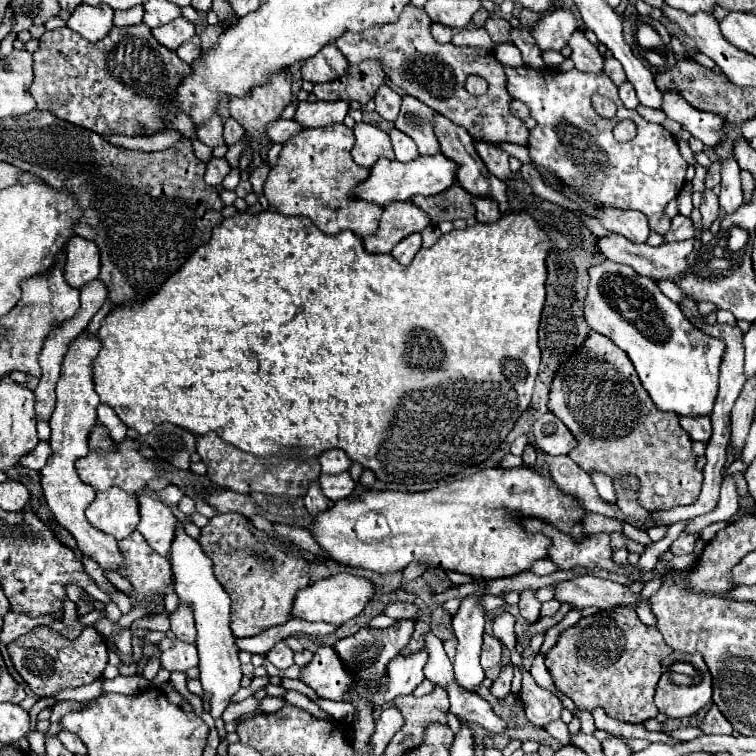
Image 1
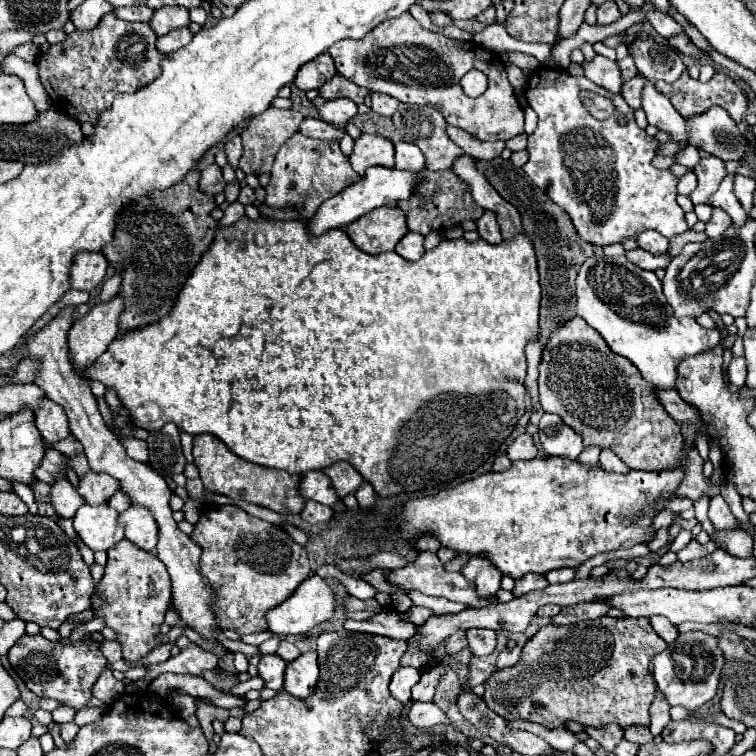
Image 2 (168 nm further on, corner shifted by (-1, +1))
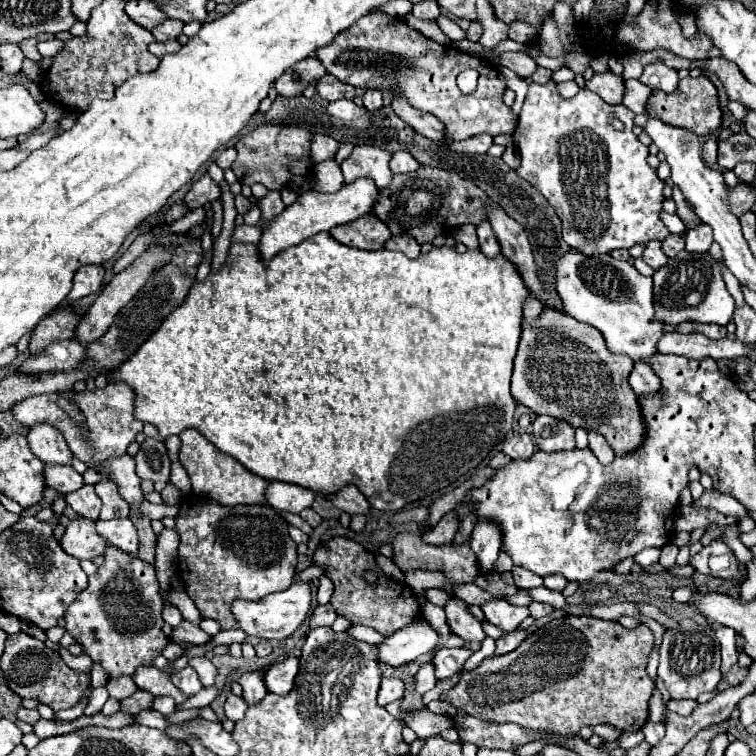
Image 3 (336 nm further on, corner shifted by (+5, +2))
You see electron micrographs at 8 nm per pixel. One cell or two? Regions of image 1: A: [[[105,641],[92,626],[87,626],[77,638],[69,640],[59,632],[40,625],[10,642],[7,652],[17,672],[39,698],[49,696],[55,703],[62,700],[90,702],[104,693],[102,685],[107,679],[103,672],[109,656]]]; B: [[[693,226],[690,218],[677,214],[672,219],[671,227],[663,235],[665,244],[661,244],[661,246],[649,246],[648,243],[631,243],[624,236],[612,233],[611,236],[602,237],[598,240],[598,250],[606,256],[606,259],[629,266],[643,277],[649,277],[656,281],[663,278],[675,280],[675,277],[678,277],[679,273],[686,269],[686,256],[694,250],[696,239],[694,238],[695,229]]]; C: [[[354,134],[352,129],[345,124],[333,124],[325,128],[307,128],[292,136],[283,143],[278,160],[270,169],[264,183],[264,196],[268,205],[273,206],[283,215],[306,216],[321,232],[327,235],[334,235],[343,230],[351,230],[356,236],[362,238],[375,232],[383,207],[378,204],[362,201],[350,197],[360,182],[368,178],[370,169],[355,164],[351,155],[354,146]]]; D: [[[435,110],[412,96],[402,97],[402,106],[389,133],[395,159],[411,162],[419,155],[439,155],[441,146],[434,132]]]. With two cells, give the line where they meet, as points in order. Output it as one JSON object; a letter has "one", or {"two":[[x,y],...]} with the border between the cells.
{"A":{"two":[[102,677],[78,687],[67,687],[50,696]]},"B":{"two":[[693,238],[689,237],[665,243]]},"C":"one","D":{"two":[[394,127],[406,133],[413,140],[419,154]]}}

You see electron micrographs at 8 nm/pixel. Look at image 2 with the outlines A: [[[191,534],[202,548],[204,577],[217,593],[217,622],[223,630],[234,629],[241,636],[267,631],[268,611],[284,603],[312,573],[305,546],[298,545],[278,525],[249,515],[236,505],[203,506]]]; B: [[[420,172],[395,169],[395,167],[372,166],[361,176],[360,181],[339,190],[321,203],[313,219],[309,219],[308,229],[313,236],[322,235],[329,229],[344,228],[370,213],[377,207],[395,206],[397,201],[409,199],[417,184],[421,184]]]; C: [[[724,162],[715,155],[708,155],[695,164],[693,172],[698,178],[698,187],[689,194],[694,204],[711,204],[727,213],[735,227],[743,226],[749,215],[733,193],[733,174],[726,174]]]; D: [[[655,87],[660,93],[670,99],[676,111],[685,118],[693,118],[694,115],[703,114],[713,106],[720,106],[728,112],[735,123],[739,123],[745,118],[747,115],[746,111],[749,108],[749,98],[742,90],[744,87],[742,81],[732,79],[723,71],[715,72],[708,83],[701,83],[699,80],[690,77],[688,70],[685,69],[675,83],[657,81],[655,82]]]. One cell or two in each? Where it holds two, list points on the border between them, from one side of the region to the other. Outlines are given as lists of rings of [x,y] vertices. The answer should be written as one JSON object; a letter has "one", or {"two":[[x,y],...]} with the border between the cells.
{"A":"one","B":"one","C":{"two":[[726,174],[708,198],[710,203]]},"D":"one"}

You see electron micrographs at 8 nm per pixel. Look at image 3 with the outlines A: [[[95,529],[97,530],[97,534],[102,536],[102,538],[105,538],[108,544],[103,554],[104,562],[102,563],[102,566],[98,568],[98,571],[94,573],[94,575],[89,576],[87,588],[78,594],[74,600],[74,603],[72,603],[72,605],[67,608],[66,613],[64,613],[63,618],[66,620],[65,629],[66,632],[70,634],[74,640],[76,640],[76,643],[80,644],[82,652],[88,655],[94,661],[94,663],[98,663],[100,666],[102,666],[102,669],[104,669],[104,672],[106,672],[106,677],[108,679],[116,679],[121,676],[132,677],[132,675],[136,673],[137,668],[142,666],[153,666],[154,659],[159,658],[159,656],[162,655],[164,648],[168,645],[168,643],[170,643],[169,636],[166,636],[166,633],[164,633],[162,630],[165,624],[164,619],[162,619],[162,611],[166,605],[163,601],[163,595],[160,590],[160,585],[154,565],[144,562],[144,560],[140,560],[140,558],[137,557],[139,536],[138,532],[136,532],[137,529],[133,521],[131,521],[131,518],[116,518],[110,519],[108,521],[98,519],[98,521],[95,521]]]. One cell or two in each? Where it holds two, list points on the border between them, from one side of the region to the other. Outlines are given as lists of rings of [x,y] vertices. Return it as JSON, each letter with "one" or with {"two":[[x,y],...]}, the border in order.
{"A":{"two":[[108,545],[113,545],[136,555]]}}

